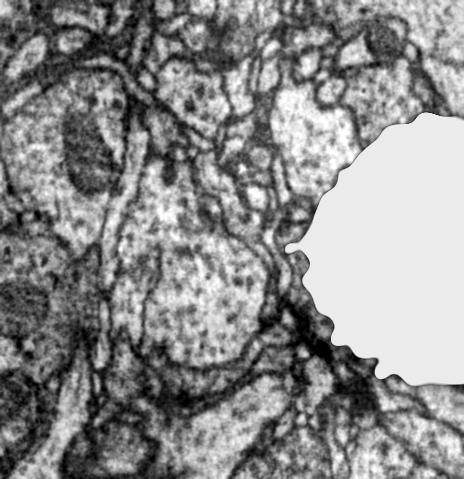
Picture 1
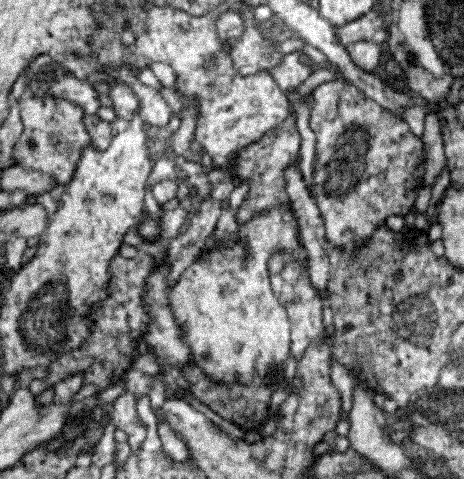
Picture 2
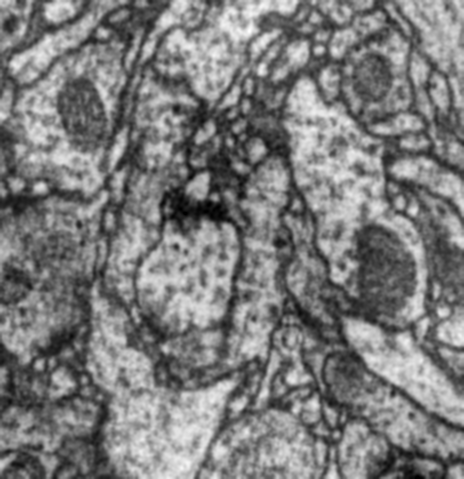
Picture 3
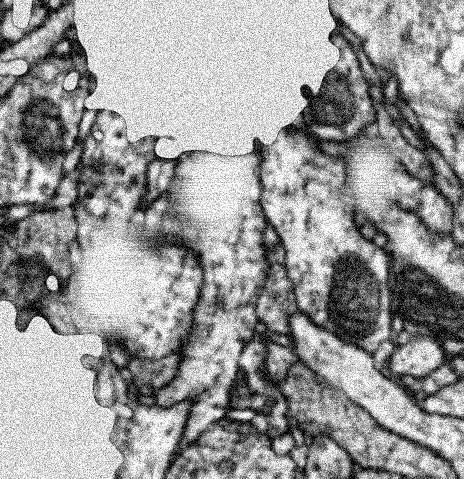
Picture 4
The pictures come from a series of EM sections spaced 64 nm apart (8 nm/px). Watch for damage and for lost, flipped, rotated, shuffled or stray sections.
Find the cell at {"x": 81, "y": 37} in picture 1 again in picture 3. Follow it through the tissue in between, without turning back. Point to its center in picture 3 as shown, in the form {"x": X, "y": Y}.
{"x": 58, "y": 12}

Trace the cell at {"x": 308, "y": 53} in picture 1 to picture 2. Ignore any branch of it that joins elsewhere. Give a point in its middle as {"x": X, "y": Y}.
{"x": 124, "y": 104}

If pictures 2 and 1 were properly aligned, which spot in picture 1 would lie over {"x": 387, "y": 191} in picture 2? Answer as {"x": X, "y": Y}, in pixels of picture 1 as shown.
{"x": 40, "y": 183}

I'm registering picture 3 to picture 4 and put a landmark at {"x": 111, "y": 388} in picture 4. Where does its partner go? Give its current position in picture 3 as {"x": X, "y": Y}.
{"x": 142, "y": 371}

